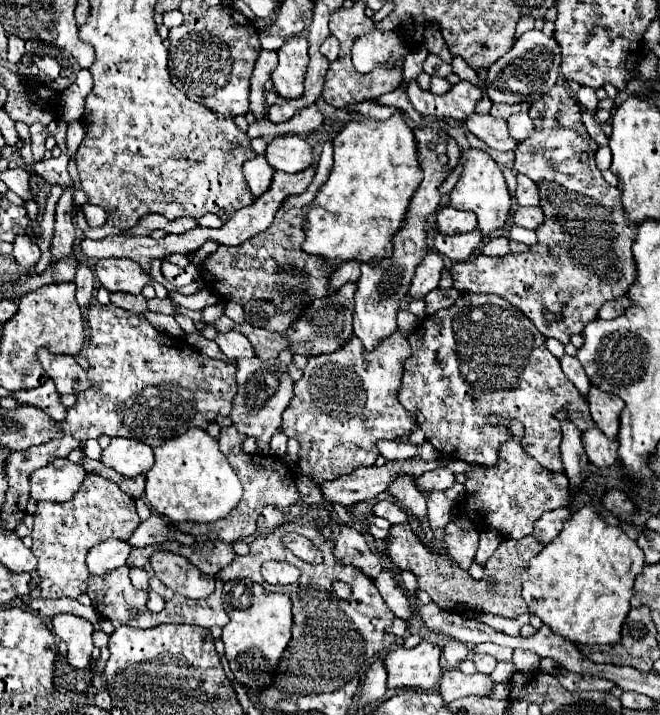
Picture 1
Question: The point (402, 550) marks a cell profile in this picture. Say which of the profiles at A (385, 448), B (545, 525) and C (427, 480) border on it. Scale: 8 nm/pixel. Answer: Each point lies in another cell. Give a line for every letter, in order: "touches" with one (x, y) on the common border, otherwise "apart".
A: apart
B: touches (536, 540)
C: apart

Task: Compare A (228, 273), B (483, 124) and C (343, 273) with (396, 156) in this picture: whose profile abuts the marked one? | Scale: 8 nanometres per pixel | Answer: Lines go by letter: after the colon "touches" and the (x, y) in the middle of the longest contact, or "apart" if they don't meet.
A: touches (308, 204)
B: apart
C: touches (350, 260)

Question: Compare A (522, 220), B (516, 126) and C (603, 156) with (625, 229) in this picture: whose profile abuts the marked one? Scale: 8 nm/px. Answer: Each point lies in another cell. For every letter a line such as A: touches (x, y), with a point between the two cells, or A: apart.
A: touches (543, 217)
B: touches (533, 124)
C: touches (595, 160)

